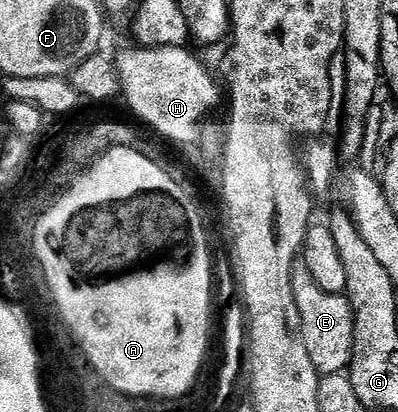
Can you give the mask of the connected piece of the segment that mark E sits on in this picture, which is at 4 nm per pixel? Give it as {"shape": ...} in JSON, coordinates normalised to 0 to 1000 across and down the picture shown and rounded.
{"shape":[[[754,636],[734,643],[734,692],[739,694],[739,733],[749,743],[754,765],[754,808],[764,823],[769,859],[779,859],[779,879],[789,879],[807,913],[864,903],[882,879],[884,823],[889,820],[889,777],[872,718],[829,714],[809,704]]]}

